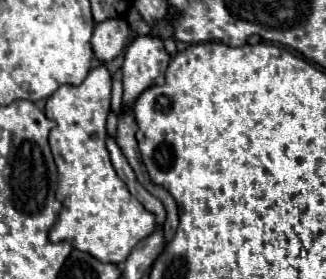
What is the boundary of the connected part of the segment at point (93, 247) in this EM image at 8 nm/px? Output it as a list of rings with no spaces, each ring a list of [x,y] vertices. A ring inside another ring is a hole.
[[[101,64],[89,72],[89,76],[79,86],[61,86],[55,94],[49,96],[45,104],[45,116],[55,122],[55,128],[49,132],[49,144],[55,156],[55,164],[59,170],[59,186],[57,200],[63,204],[57,224],[49,230],[51,242],[71,242],[73,248],[93,254],[101,262],[125,262],[131,250],[139,240],[149,236],[155,230],[155,216],[145,210],[145,206],[127,190],[125,182],[117,176],[111,166],[109,150],[105,146],[107,138],[107,116],[111,110],[111,74]]]

